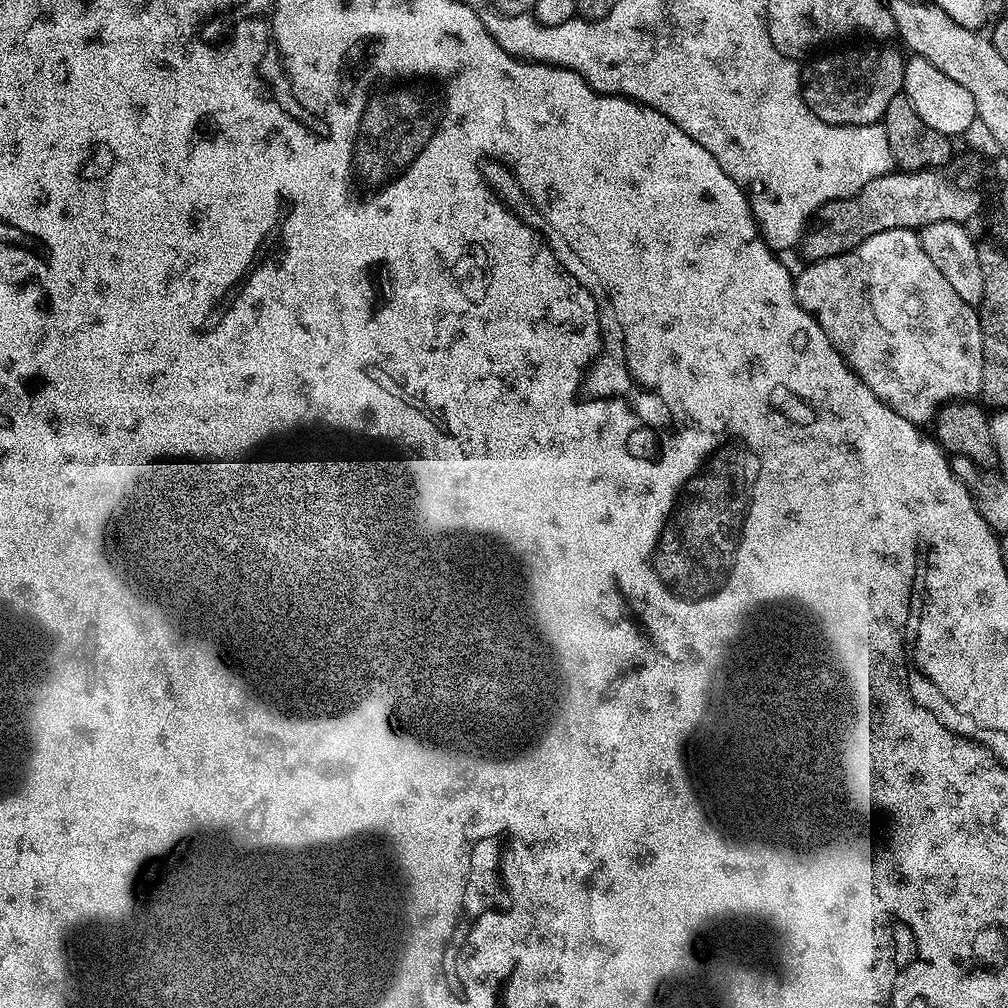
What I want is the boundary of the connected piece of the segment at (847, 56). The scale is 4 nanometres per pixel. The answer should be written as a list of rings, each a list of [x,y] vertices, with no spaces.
[[[888,42],[869,44],[869,48],[848,48],[817,60],[809,59],[809,64],[801,67],[800,93],[808,109],[822,122],[846,126],[881,123],[886,106],[903,93],[905,53],[899,47],[891,48]]]

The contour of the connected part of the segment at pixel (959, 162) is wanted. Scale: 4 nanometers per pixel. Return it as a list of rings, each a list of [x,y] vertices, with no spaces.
[[[964,150],[961,156],[960,153],[953,155],[941,168],[927,168],[921,172],[893,170],[866,182],[858,194],[828,201],[820,207],[815,223],[805,231],[803,259],[811,262],[846,254],[854,250],[854,246],[866,242],[866,238],[882,234],[882,230],[919,230],[934,222],[968,222],[984,204],[984,163],[984,156]]]

